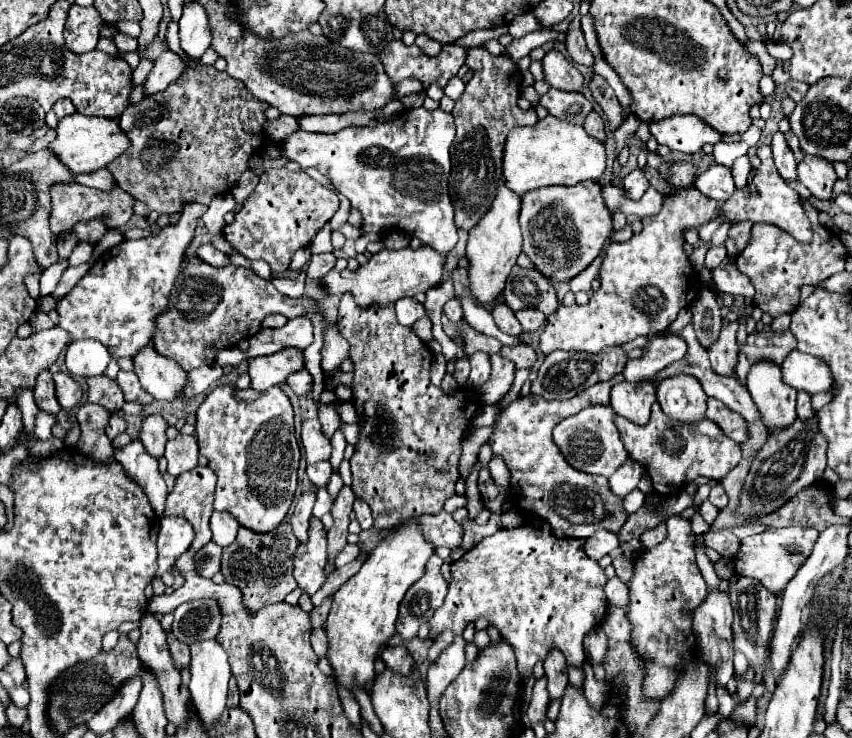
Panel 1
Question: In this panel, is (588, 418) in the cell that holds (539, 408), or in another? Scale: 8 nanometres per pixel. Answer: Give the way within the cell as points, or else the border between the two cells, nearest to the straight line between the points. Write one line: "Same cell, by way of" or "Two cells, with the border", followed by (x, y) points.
Two cells, with the border (609, 405), (594, 404), (593, 406), (588, 406), (577, 414), (562, 420), (553, 429), (554, 442), (564, 455), (566, 462), (576, 470), (588, 473)

